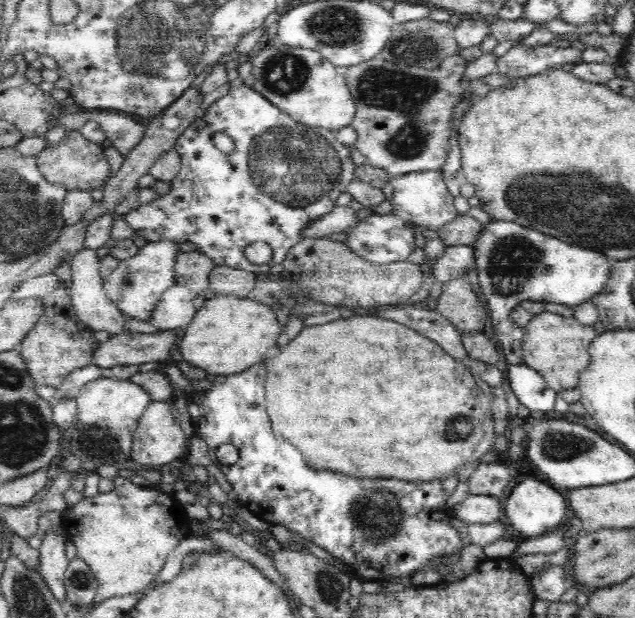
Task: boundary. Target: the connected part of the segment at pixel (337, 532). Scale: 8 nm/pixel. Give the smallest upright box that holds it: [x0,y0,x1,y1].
[187,363,464,585]

